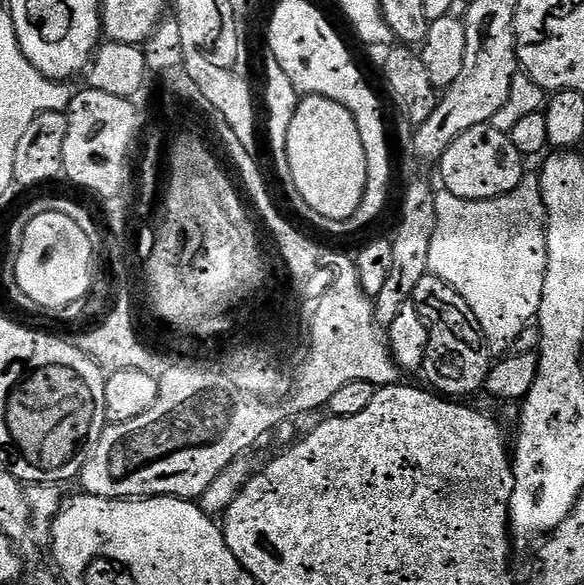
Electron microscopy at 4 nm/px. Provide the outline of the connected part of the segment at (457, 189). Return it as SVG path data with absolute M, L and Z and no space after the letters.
M482 123L461 133L461 137L447 144L445 153L437 160L445 190L453 193L453 197L469 201L496 199L519 190L525 178L523 163L525 157L513 145L510 134L495 129L490 123Z

